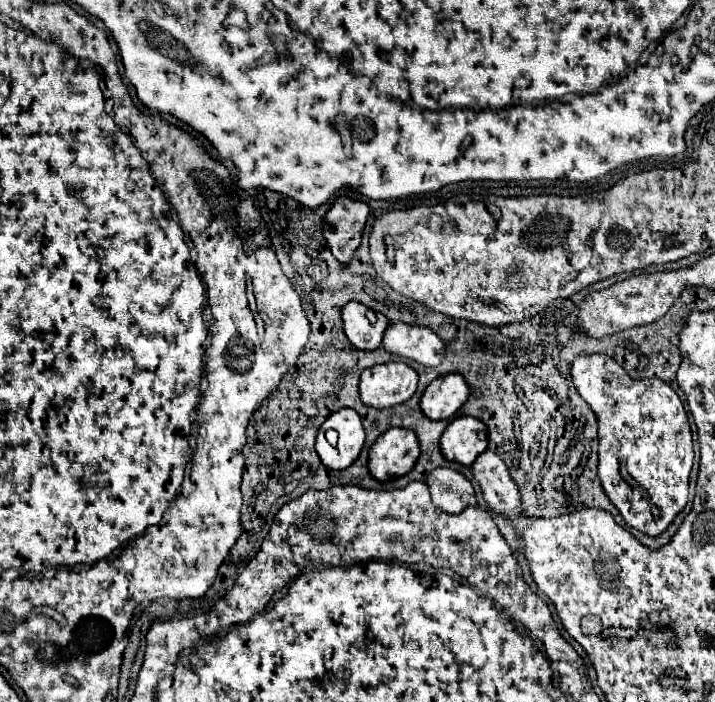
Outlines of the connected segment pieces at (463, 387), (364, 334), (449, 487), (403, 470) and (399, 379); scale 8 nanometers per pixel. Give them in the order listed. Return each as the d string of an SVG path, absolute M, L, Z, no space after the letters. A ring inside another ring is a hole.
M446 374L428 384L420 408L430 420L450 420L468 400L470 386L462 374Z
M350 302L342 308L342 320L344 320L344 332L348 340L358 350L376 350L382 344L386 326L390 324L384 314L376 314L376 324L370 324L366 320L368 308L360 302Z
M446 466L434 468L428 474L426 484L430 488L432 502L448 514L460 514L464 508L476 504L476 496L470 480L458 470Z
M390 428L370 448L368 468L376 480L400 478L408 474L420 456L420 444L412 430Z
M386 362L366 368L360 376L360 398L374 408L392 408L412 398L418 372L404 362Z

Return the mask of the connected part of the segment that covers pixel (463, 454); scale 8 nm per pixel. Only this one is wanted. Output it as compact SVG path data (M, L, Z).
M456 416L440 438L442 454L452 462L472 466L472 462L488 448L488 428L474 416Z

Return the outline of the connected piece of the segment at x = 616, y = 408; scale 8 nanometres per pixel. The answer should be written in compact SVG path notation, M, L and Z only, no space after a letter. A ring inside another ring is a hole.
M606 354L576 356L570 374L578 394L596 412L600 422L598 478L604 492L620 510L628 526L644 534L658 536L670 526L688 500L688 476L694 452L692 432L682 400L658 378L630 380L624 368ZM632 390L636 390L636 394L632 394ZM630 420L638 420L638 424L630 428Z

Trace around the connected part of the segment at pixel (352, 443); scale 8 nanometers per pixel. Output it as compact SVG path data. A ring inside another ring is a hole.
M342 408L338 412L332 412L322 424L316 436L316 452L326 468L344 470L358 458L364 440L366 440L366 432L358 412L352 408ZM328 428L334 428L340 434L336 446L330 446L328 440L324 438L324 432Z

